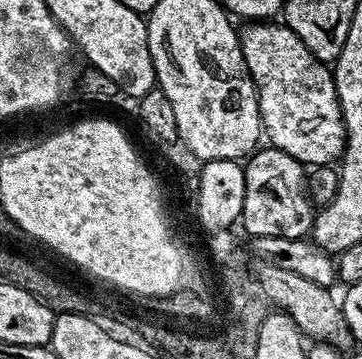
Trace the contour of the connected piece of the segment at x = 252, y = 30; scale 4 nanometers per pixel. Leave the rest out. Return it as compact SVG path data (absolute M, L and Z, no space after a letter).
M250 20L243 26L238 39L258 90L262 129L268 142L270 138L269 145L288 152L307 168L334 166L346 150L346 129L331 67L312 56L304 40L281 21Z

